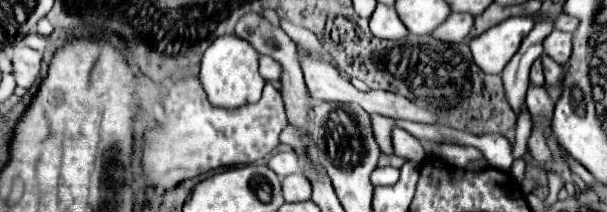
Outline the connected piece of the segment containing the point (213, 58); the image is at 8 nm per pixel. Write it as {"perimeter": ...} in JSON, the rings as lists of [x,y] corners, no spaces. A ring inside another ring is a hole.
{"perimeter":[[[237,35],[217,37],[203,53],[199,73],[209,101],[217,107],[241,107],[259,101],[265,85],[265,79],[259,75],[259,57],[255,47]]]}

